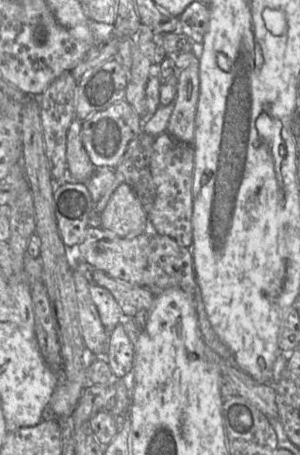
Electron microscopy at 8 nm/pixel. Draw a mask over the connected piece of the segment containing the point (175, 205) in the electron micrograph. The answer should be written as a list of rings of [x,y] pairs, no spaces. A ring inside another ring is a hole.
[[[167,132],[155,137],[150,172],[156,185],[156,198],[147,214],[151,231],[173,238],[184,247],[192,245],[194,147]]]

